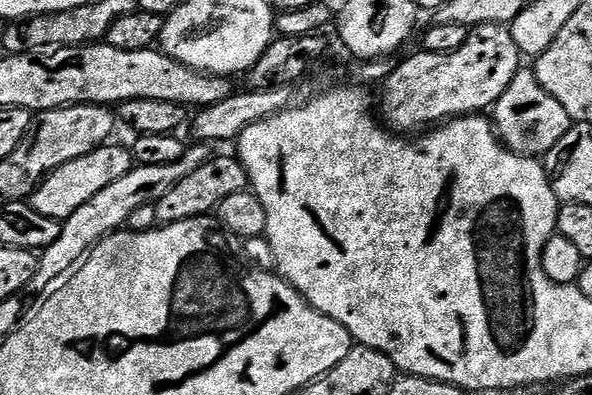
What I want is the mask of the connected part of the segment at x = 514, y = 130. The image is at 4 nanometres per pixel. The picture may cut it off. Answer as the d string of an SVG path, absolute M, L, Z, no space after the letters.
M520 69L516 77L512 77L512 85L504 89L492 108L492 126L502 144L525 159L546 156L554 148L556 141L560 141L560 137L568 133L571 125L568 113L564 113L564 105L560 105L556 97L546 92L544 85L536 81L533 70L530 69Z

